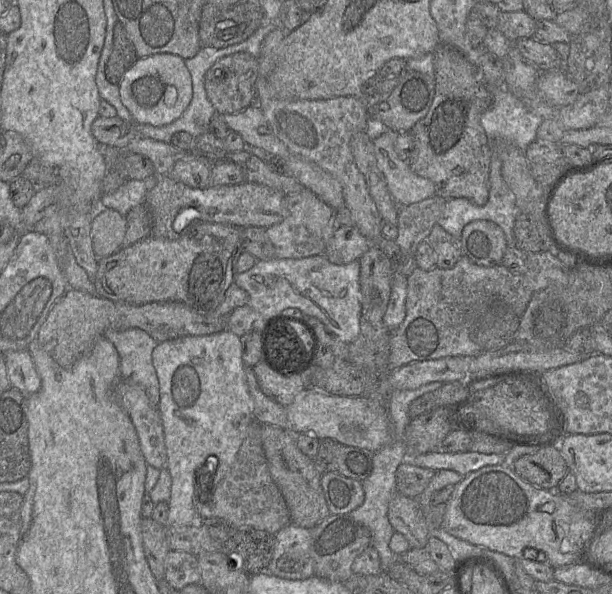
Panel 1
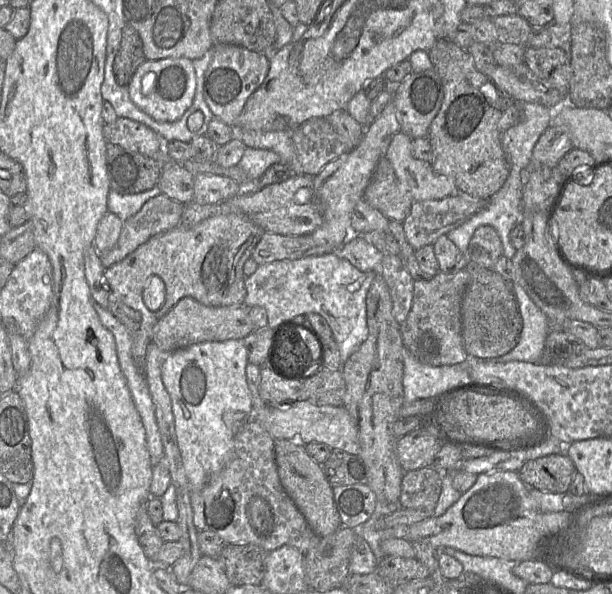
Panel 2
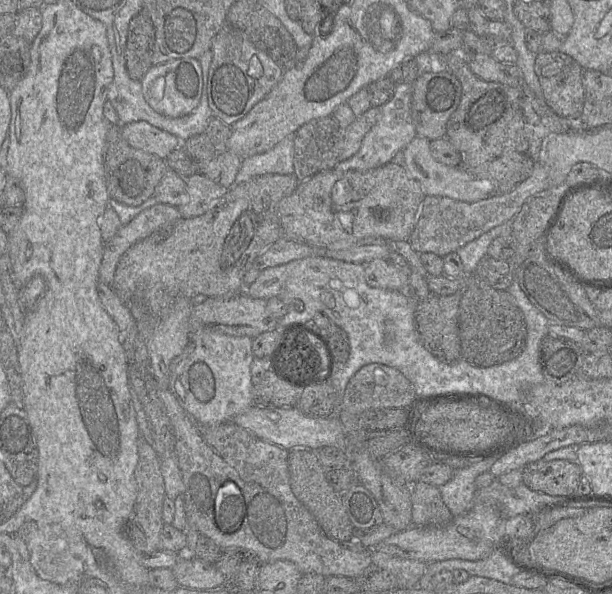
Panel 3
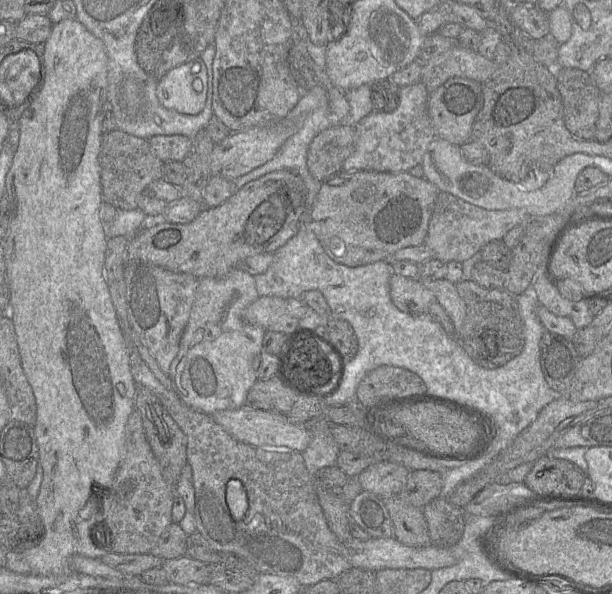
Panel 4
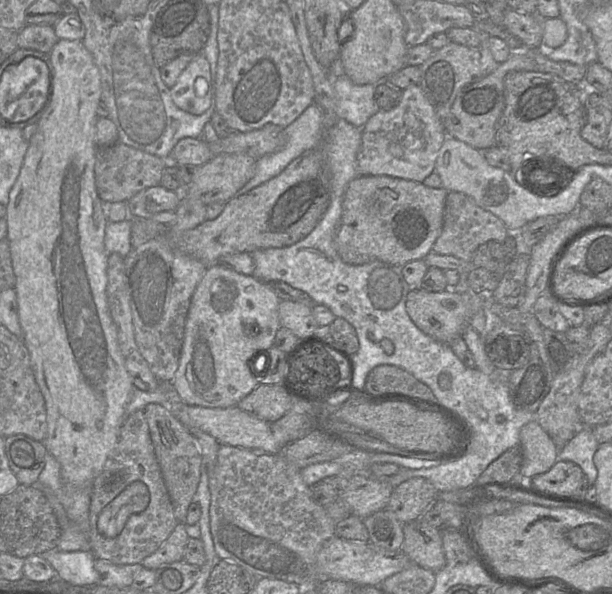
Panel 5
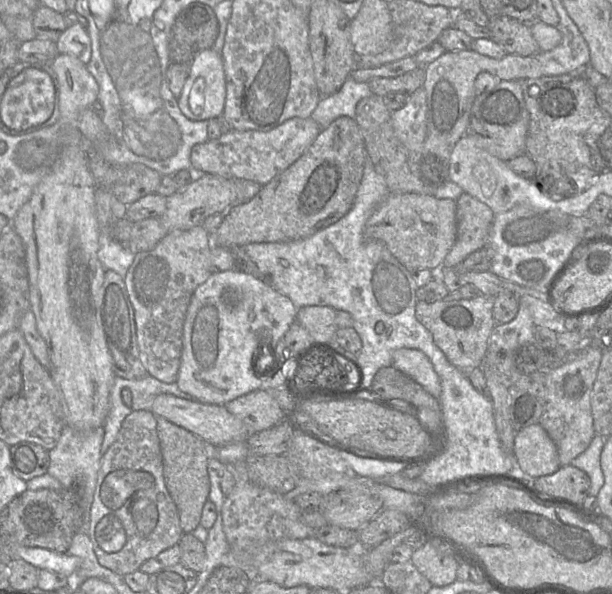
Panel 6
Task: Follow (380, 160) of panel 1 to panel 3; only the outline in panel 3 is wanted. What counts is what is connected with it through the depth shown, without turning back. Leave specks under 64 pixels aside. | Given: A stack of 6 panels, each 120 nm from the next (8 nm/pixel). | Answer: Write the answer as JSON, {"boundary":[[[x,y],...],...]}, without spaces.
{"boundary":[[[416,136],[401,152],[403,164],[410,175],[419,182],[426,196],[445,196],[464,202],[477,202],[497,194],[492,180],[481,179],[462,166],[448,166],[433,158],[430,141]]]}

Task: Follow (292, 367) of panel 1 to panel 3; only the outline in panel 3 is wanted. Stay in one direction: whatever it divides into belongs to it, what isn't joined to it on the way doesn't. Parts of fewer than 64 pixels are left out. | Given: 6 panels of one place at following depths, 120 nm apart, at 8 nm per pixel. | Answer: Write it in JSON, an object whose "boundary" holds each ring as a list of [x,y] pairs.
{"boundary":[[[304,325],[283,329],[276,349],[278,368],[292,381],[304,384],[323,382],[331,369],[332,358],[327,344]]]}

